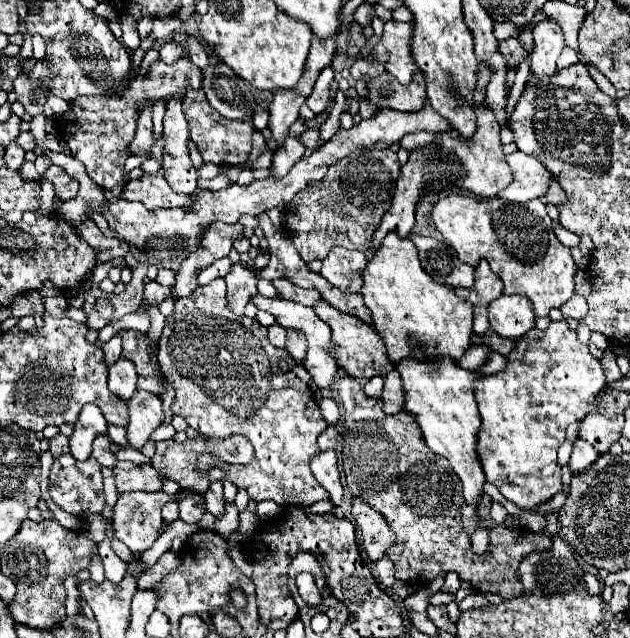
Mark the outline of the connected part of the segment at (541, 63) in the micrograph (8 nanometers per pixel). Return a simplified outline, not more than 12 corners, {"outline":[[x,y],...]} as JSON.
{"outline":[[555,20],[533,30],[533,80],[551,78],[565,48],[563,32]]}

